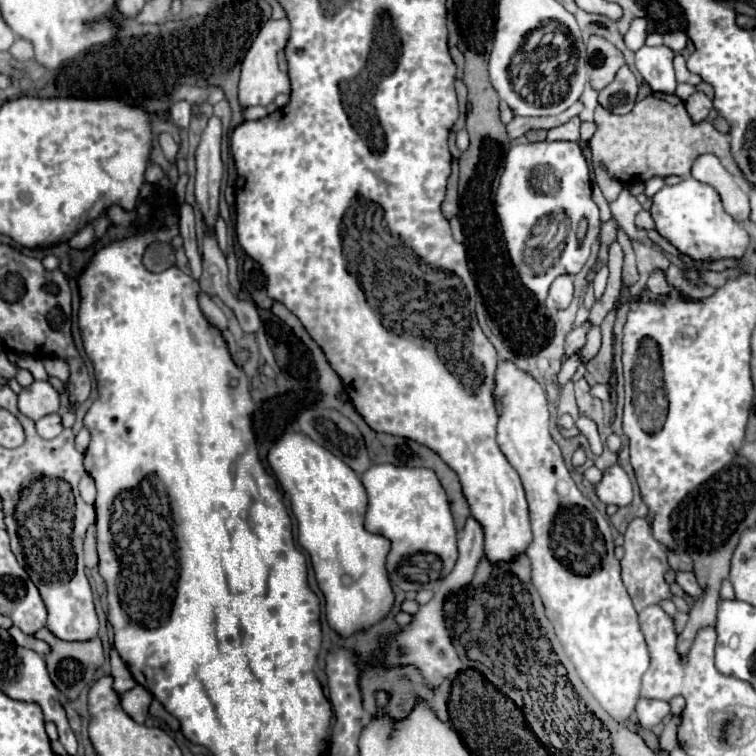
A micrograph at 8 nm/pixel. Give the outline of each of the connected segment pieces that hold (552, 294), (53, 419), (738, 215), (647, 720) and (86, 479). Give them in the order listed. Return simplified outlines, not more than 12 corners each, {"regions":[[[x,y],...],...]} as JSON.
{"regions":[[[563,274],[551,284],[547,302],[561,310],[573,300],[573,280]],[[59,414],[37,420],[39,436],[55,438],[63,430]],[[699,156],[691,176],[719,192],[733,220],[749,218],[749,196],[717,156]],[[663,700],[637,702],[637,718],[643,728],[653,728],[669,716]],[[89,474],[81,478],[79,492],[87,504],[95,500],[95,482]]]}

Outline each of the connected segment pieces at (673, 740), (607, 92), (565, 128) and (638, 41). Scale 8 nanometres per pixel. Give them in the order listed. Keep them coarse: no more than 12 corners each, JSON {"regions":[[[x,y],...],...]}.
{"regions":[[[671,716],[665,724],[659,742],[661,750],[671,752],[679,746],[677,726],[679,716]],[[625,64],[599,92],[599,104],[615,114],[635,106],[639,82]],[[575,116],[547,132],[547,140],[579,140]],[[633,20],[625,34],[627,48],[639,50],[647,38],[647,20]]]}

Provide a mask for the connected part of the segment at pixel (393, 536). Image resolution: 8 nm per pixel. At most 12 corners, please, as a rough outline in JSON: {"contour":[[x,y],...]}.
{"contour":[[375,464],[365,528],[391,540],[391,584],[437,590],[457,562],[429,468]]}

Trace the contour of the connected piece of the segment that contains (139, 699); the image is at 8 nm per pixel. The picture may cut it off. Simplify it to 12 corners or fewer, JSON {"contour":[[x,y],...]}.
{"contour":[[135,686],[121,698],[121,708],[137,724],[147,718],[151,694]]}

